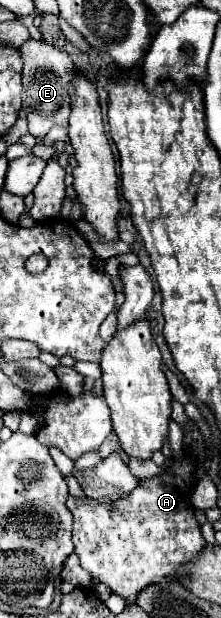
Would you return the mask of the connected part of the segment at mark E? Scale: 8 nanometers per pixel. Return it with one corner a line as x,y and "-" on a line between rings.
28,39
22,47
22,107
28,113
28,129
34,137
44,137
54,125
68,127
68,115
70,115
70,75
76,71
74,63
68,53
36,39

